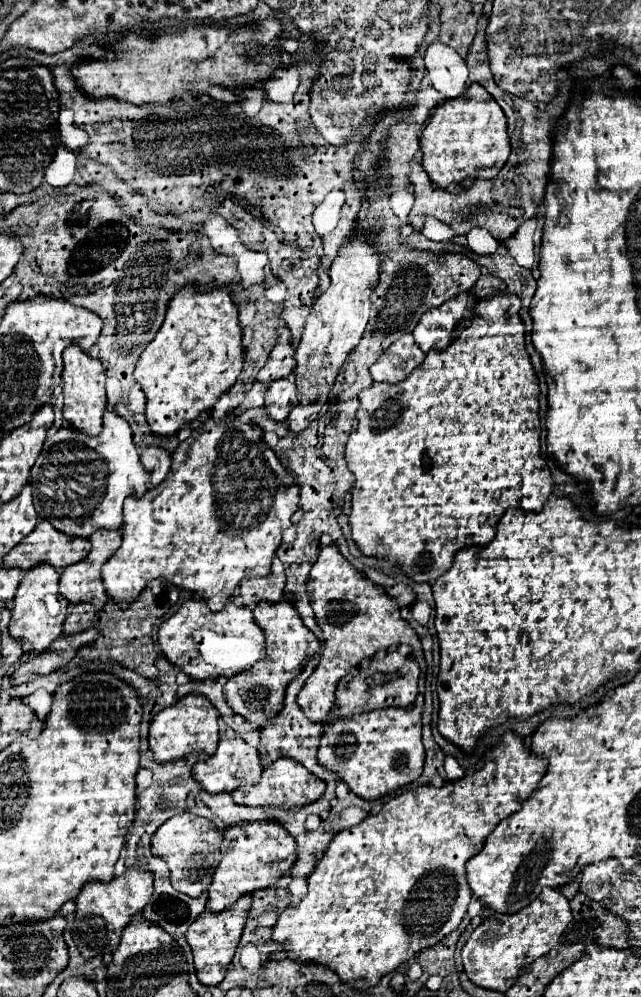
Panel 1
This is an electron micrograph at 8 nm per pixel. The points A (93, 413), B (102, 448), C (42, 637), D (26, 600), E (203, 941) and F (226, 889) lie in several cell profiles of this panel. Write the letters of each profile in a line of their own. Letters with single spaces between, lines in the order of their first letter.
A
B
C D
E
F

